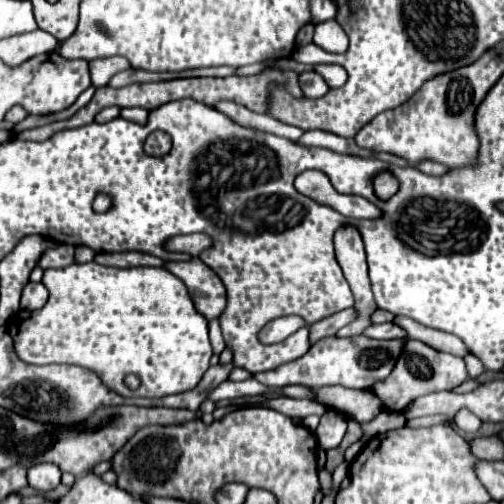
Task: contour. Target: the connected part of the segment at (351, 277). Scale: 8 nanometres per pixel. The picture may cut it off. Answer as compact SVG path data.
M345 225L336 231L333 242L336 260L352 290L355 302L361 302L361 310L363 310L357 312L356 319L350 325L342 327L336 333L338 337L350 337L370 327L372 313L376 311L377 305L370 287L366 255L362 249L360 233L351 225Z

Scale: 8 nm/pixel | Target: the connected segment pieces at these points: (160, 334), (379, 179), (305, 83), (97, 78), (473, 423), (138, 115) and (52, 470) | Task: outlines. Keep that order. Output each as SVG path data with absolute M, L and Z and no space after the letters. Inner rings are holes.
M70 265L66 269L48 269L44 271L44 279L42 283L46 285L46 289L50 291L50 299L48 303L38 309L28 313L26 319L22 319L22 315L14 317L8 321L8 331L12 333L14 339L14 351L16 355L32 365L46 365L46 363L66 363L66 365L80 365L84 369L94 371L102 383L106 383L108 389L118 391L122 397L166 397L166 395L174 395L174 393L182 393L182 391L190 391L194 389L194 385L198 385L198 381L202 379L202 375L208 369L208 361L212 357L212 349L208 343L208 329L202 329L202 315L196 313L196 309L192 307L194 303L190 303L190 295L186 293L186 287L182 285L182 281L178 281L178 277L174 277L172 273L168 273L166 269L154 269L154 267L136 267L136 269L112 269L112 267L104 267L104 265ZM128 373L136 373L142 381L142 385L136 391L130 391L124 385L124 377Z
M382 171L374 179L374 191L380 199L390 199L398 191L398 179L390 171Z
M314 71L302 72L300 75L300 85L302 85L302 91L308 99L318 99L322 95L328 93L328 83L320 77L320 73Z
M118 55L116 57L108 57L108 59L92 59L88 63L92 85L94 87L104 87L104 85L108 85L112 75L116 75L118 71L128 69L128 67L130 67L130 63L124 57L118 57Z
M460 409L454 417L454 423L456 423L456 427L462 427L462 431L466 431L466 433L476 433L482 425L482 421L468 409Z
M123 108L120 111L120 116L129 121L134 121L144 124L147 121L149 111L142 108Z
M50 463L34 465L28 469L28 485L40 493L48 493L60 485L60 469Z

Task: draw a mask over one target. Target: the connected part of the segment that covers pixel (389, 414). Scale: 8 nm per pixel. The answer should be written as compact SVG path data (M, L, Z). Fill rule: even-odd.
M380 411L372 421L362 423L362 431L370 437L378 435L378 433L386 433L392 429L400 429L406 425L406 417L404 413L394 413L394 411Z

